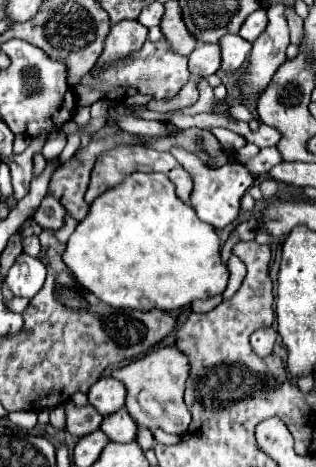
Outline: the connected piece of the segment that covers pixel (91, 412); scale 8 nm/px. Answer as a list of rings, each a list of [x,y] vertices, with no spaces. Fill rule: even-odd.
[[[68,400],[64,402],[64,410],[66,410],[66,432],[78,438],[96,432],[104,420],[102,414],[96,412],[90,404],[76,406],[72,400]]]

